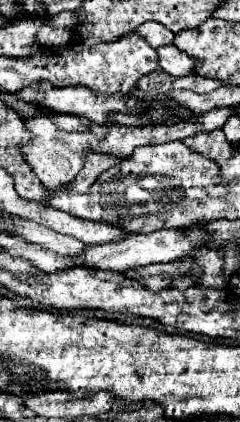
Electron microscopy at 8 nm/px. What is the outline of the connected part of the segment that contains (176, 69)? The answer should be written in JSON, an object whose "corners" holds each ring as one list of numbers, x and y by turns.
{"corners":[[165,45,157,49,157,55,159,55,159,67,173,77,187,77,195,73,193,57,189,57,187,53,181,53,175,45]]}

